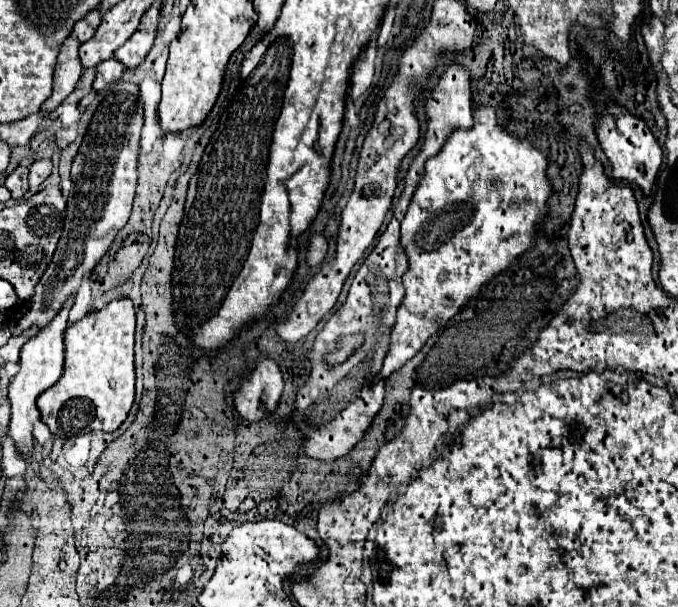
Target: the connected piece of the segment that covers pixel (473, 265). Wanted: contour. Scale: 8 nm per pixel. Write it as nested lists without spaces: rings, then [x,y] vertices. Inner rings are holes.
[[[478,106],[472,114],[474,126],[470,130],[456,130],[442,152],[426,162],[424,178],[402,222],[402,244],[410,260],[408,274],[404,274],[406,298],[398,310],[398,322],[392,330],[390,350],[384,358],[380,378],[388,378],[394,370],[404,366],[404,362],[424,346],[428,336],[442,328],[490,278],[524,254],[532,246],[536,224],[548,212],[546,200],[550,196],[550,182],[546,178],[546,156],[530,146],[530,142],[506,134],[498,126],[492,108]]]

